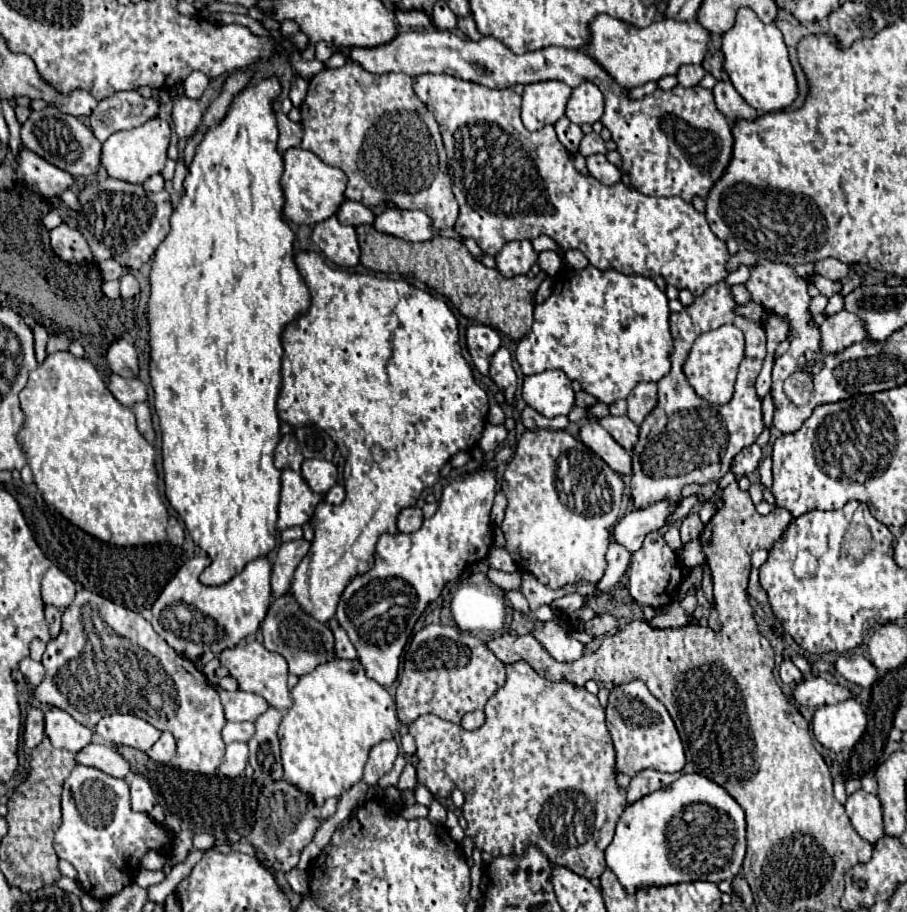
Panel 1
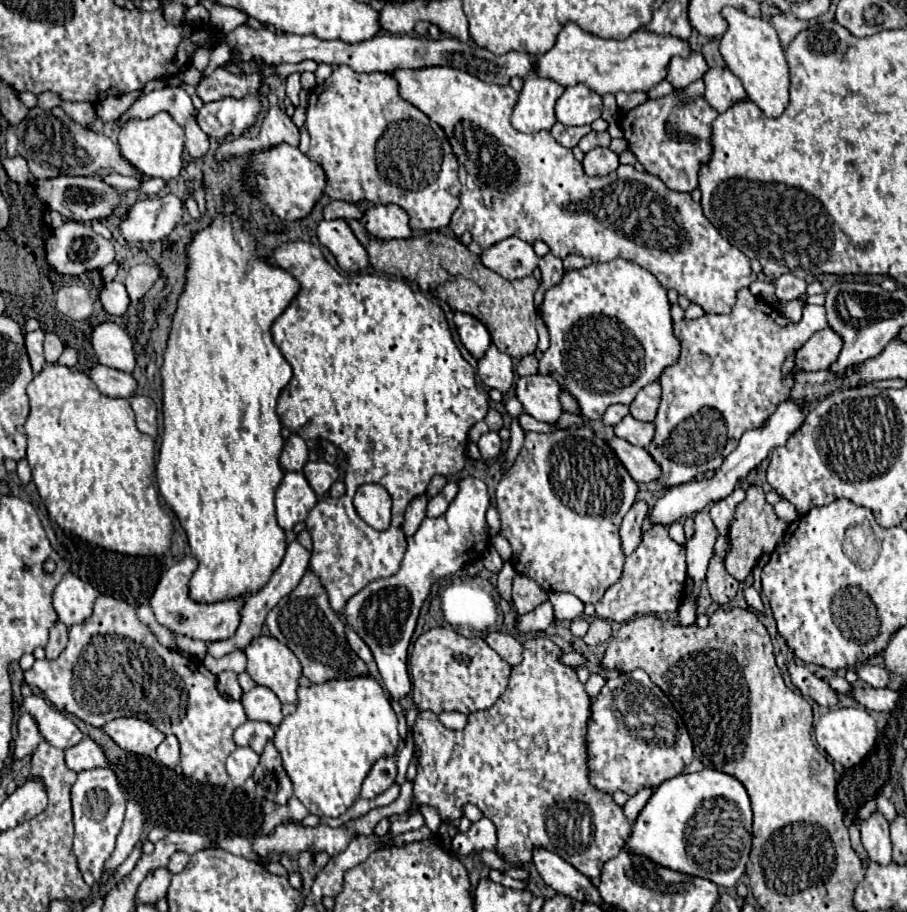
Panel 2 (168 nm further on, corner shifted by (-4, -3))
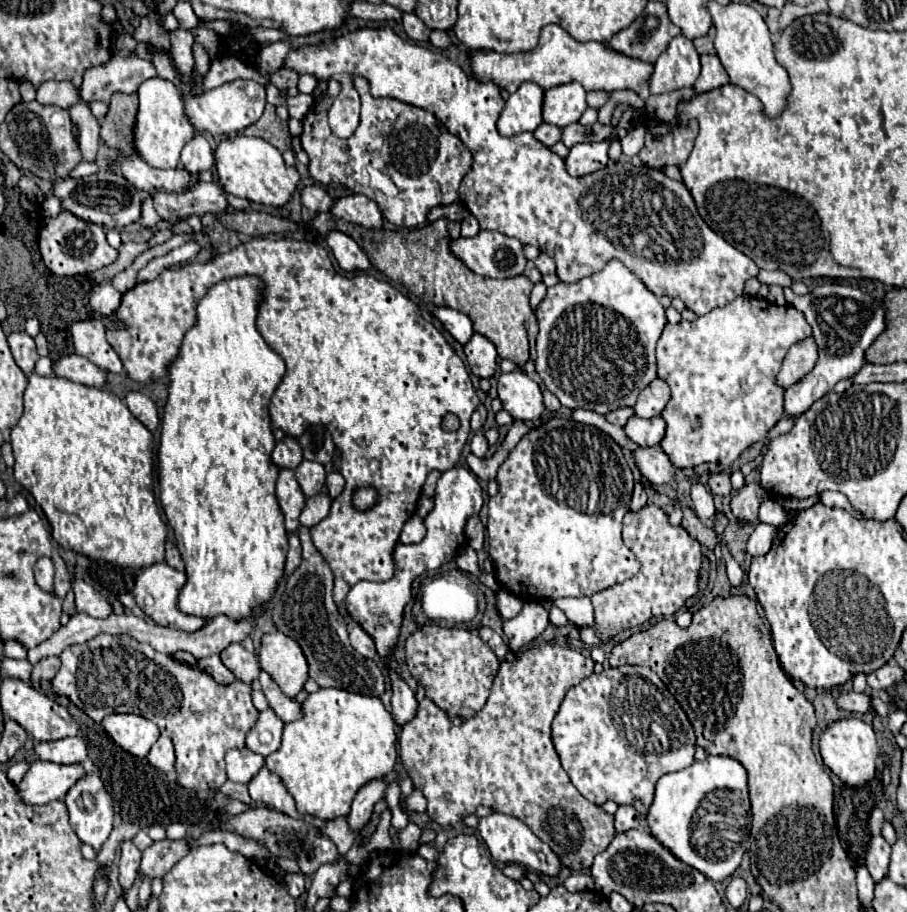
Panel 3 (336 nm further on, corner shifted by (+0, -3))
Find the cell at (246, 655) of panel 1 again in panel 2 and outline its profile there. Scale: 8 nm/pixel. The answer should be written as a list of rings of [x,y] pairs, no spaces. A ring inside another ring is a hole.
[[[260,635],[246,649],[248,673],[258,685],[270,687],[282,703],[296,703],[302,665],[298,657],[276,637]]]

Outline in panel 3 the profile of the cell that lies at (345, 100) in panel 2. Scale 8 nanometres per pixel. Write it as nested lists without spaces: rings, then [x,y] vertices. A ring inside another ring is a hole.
[[[354,75],[354,89],[362,99],[362,113],[358,129],[348,137],[340,139],[332,133],[328,125],[328,109],[338,97],[342,85],[336,79],[326,81],[326,91],[314,99],[314,107],[304,117],[302,149],[306,151],[310,163],[308,171],[312,179],[320,185],[338,183],[360,193],[378,203],[382,215],[398,227],[418,227],[428,221],[428,213],[438,205],[452,205],[458,201],[458,187],[462,177],[470,169],[470,153],[460,139],[450,135],[432,113],[412,107],[408,103],[390,99],[390,97],[372,97],[366,77]],[[368,165],[384,173],[394,189],[394,195],[384,193],[378,185],[368,183]]]

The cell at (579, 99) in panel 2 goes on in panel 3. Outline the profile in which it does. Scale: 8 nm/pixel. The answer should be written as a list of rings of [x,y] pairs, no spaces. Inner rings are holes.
[[[566,83],[546,91],[542,115],[546,123],[556,127],[568,127],[576,123],[580,115],[586,111],[586,91],[580,83]]]

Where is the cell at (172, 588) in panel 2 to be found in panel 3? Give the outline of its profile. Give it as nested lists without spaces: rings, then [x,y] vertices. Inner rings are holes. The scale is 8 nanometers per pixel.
[[[156,563],[150,565],[148,569],[144,569],[138,577],[136,577],[136,585],[134,585],[134,599],[136,603],[158,623],[158,625],[168,625],[172,629],[182,629],[182,631],[196,631],[204,627],[204,617],[196,617],[196,615],[186,615],[178,609],[178,593],[182,589],[182,585],[186,583],[186,573],[170,567],[168,563]]]

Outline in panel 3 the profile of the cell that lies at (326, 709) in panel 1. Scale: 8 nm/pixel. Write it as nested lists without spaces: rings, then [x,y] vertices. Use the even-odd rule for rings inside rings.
[[[344,689],[310,693],[302,713],[298,721],[284,725],[282,747],[266,757],[266,767],[280,775],[300,813],[326,821],[348,815],[356,791],[394,769],[396,723],[378,697]]]

